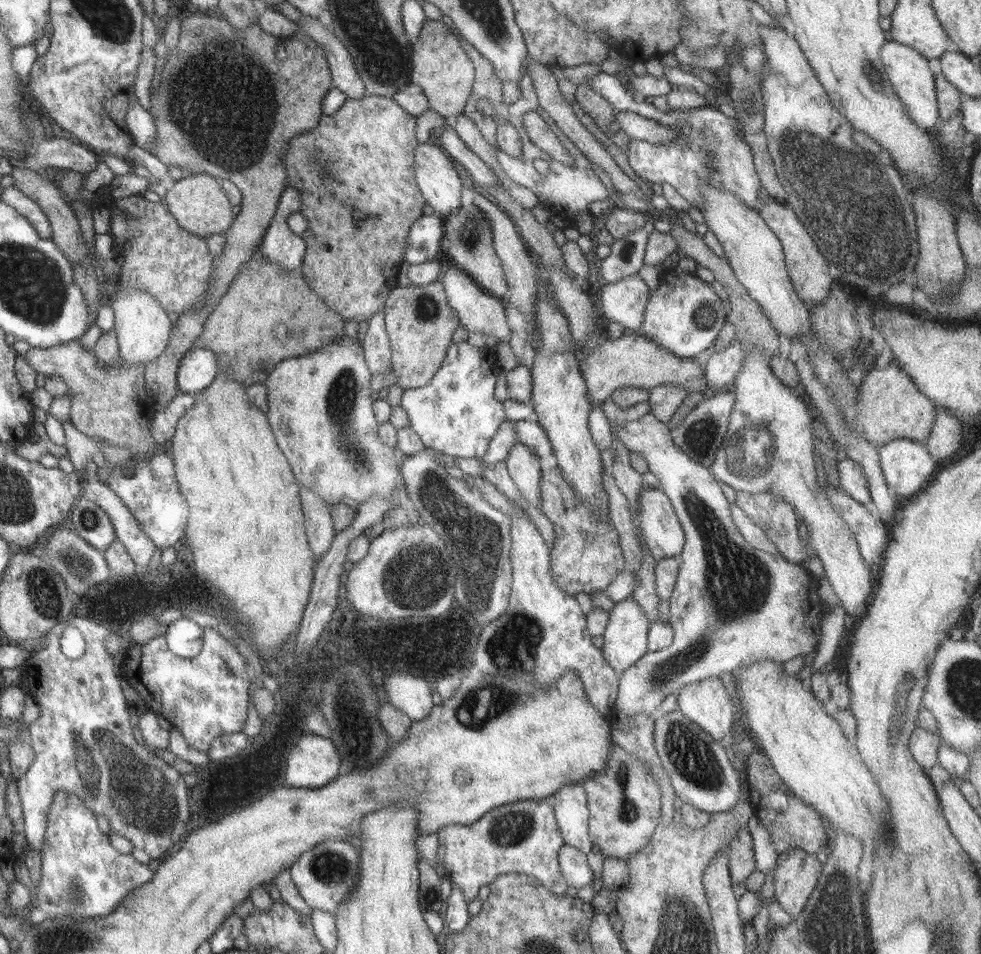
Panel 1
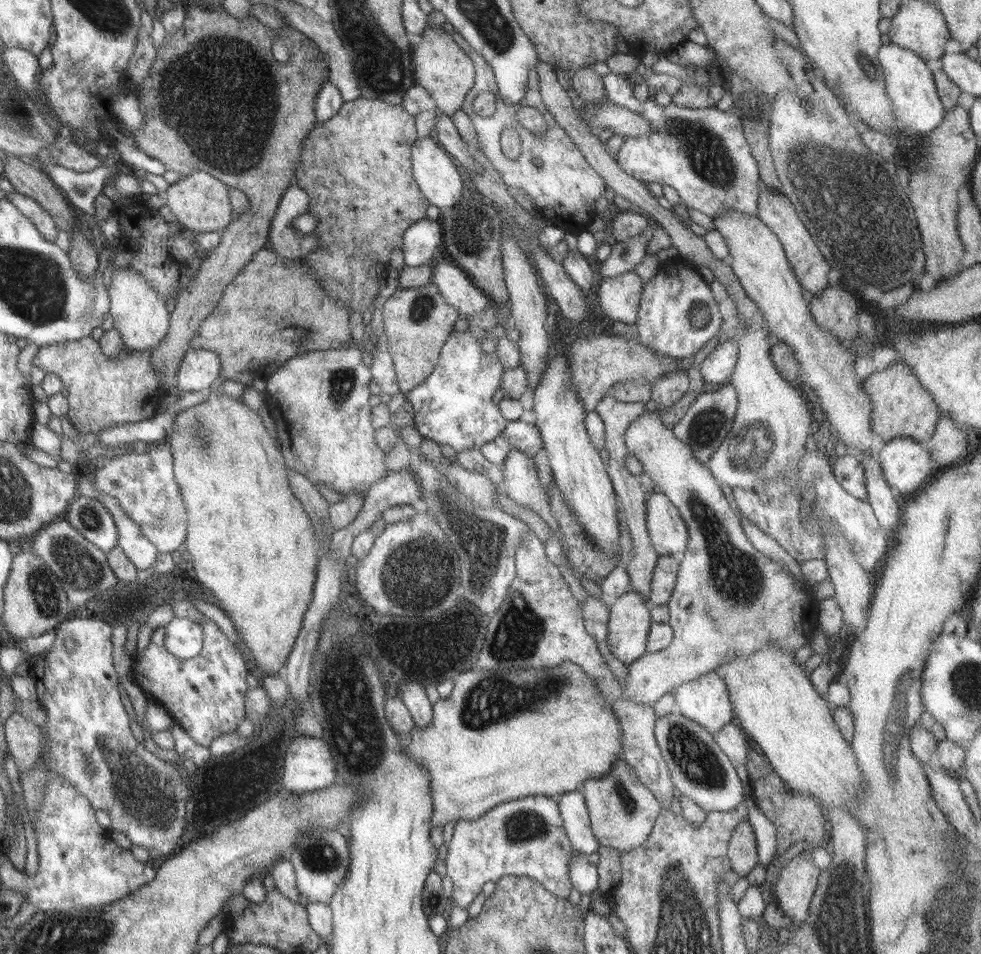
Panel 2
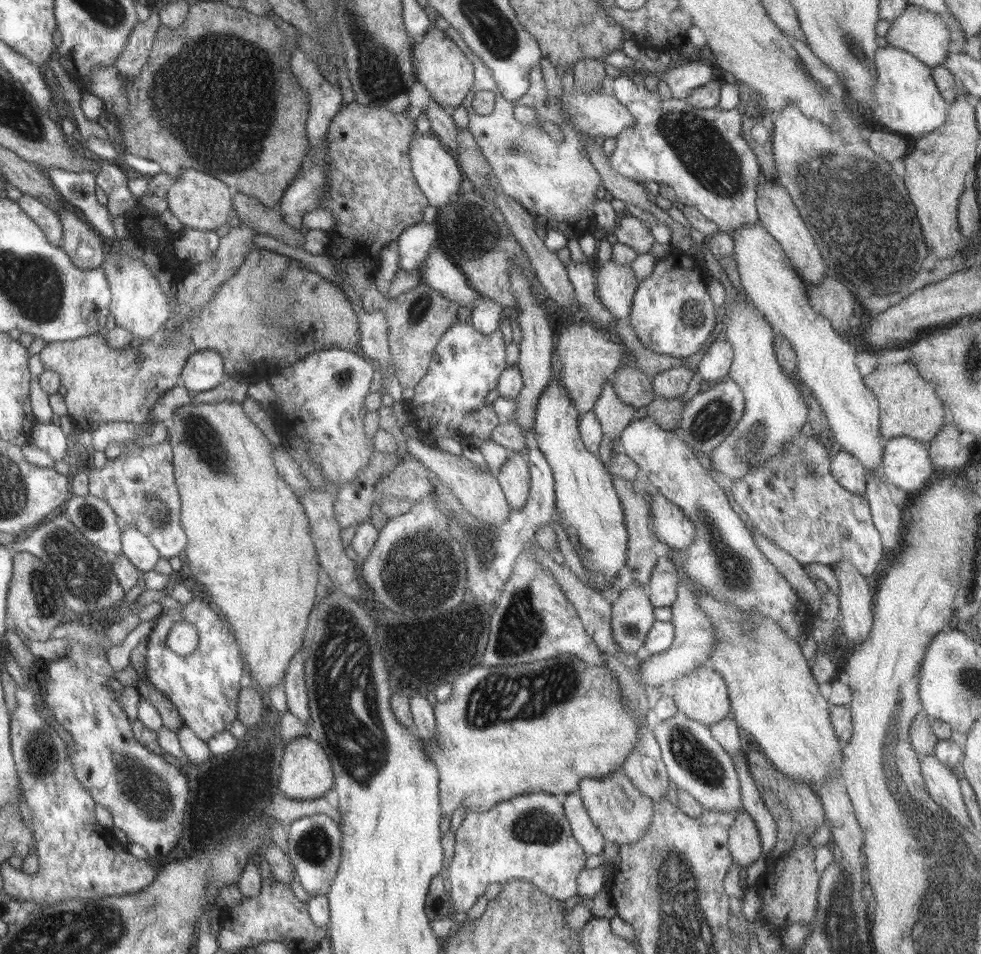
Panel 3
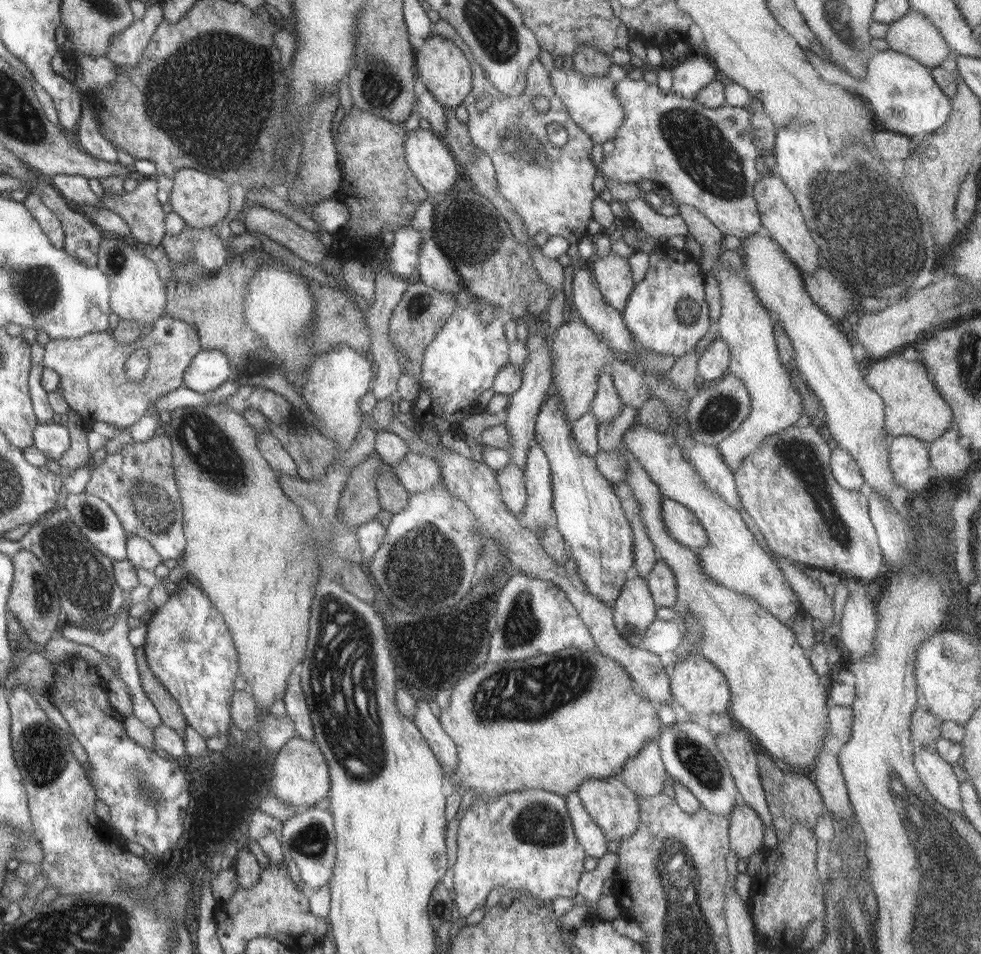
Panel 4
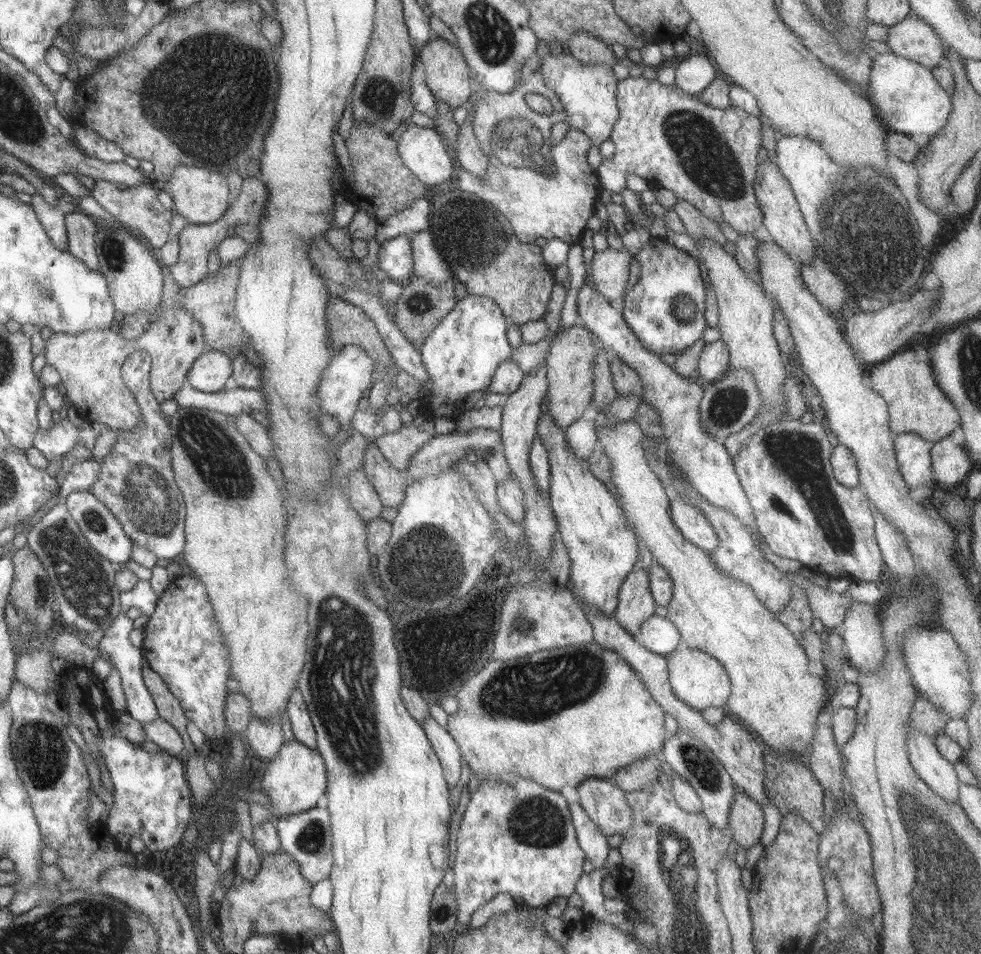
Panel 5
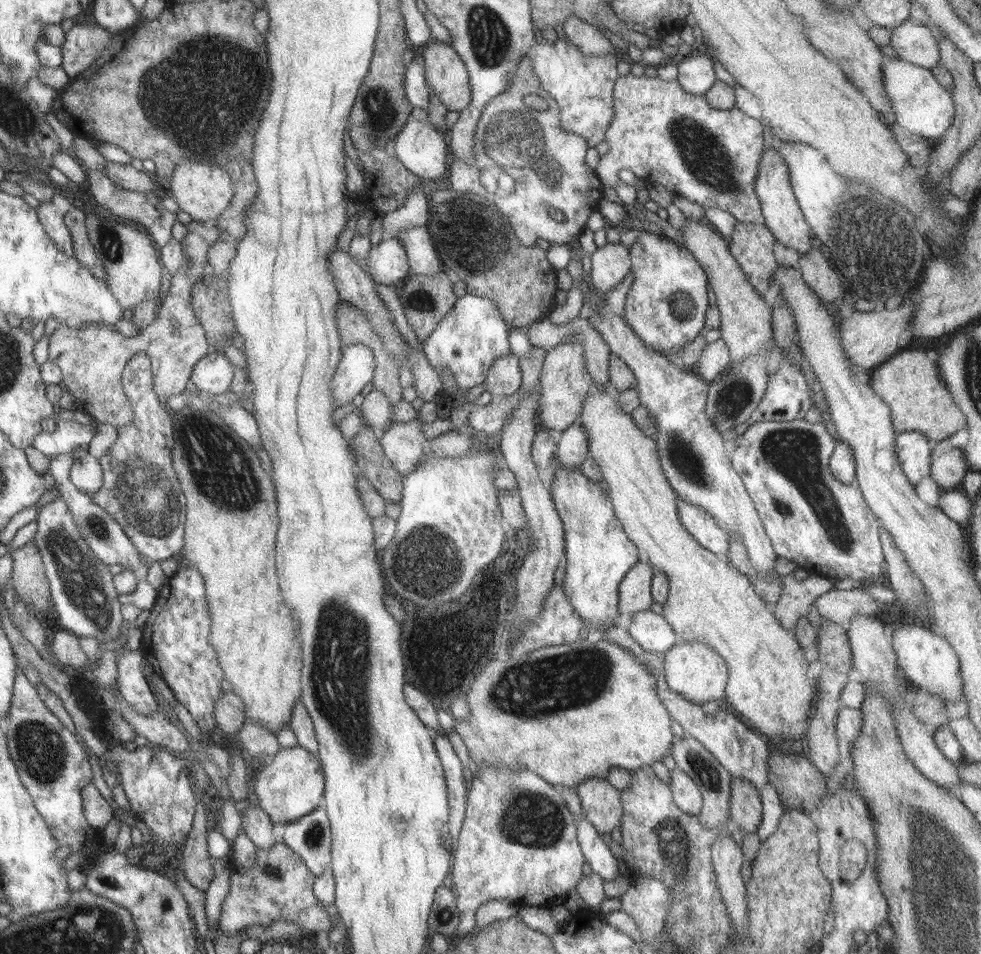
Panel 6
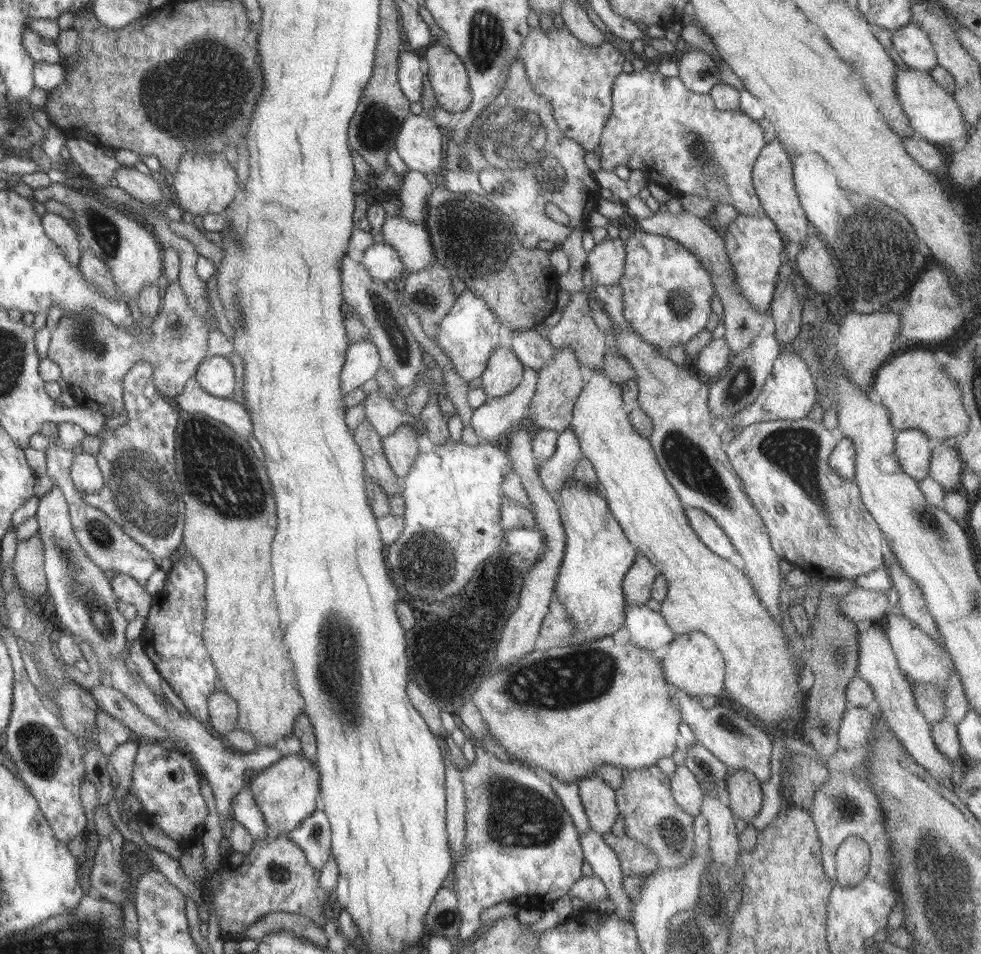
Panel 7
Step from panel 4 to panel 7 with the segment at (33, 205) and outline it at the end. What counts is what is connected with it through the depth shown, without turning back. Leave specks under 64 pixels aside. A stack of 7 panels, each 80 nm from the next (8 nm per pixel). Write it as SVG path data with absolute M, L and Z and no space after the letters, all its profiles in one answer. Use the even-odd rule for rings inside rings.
M46 211L42 218L42 224L47 236L59 247L59 251L72 265L78 266L83 259L83 243L79 233L76 233L69 221L58 214Z

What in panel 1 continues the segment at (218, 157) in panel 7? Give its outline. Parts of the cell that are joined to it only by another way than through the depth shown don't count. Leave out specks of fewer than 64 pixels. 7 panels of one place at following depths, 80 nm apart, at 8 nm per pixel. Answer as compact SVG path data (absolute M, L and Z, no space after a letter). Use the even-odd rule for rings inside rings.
M206 173L184 176L183 179L171 182L163 202L180 226L200 239L223 235L231 229L234 220L232 204L226 191L214 176Z

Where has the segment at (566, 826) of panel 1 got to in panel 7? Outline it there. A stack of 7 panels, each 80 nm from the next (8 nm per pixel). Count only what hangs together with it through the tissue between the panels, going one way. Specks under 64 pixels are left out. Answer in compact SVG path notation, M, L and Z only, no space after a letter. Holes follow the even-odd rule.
M586 830L579 835L583 858L593 868L596 875L606 885L609 897L615 902L615 914L620 920L631 922L633 919L631 897L623 891L622 879L625 877L621 871L620 859L608 846L602 835L594 830Z

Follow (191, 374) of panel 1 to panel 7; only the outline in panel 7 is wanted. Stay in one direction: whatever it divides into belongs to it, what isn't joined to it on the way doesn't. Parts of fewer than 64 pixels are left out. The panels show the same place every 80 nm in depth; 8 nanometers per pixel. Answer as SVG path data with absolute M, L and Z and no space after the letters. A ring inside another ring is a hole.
M209 355L204 358L194 377L208 394L218 399L233 401L234 368L227 357Z

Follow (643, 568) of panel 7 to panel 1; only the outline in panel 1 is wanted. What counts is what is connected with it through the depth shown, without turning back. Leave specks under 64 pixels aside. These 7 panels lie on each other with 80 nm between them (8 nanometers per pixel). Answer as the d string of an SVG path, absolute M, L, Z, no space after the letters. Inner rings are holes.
M633 596L615 603L614 609L610 611L609 621L602 634L604 644L601 651L604 660L617 673L623 673L649 651L647 647L647 634L651 623L652 621L643 613L640 606L636 604Z

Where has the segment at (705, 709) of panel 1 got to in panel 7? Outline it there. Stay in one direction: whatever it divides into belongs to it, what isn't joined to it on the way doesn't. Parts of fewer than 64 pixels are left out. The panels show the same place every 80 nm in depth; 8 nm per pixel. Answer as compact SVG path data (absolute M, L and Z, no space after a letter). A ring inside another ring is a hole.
M703 632L676 635L676 638L668 644L661 665L664 677L672 688L683 691L688 696L697 695L697 698L702 698L710 695L724 700L725 660L716 643Z

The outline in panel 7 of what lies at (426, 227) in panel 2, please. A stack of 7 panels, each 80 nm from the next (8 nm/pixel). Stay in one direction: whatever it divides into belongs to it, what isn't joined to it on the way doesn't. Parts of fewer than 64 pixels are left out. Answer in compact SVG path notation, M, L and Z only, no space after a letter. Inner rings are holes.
M377 240L367 248L361 264L374 281L389 285L393 285L394 278L401 278L405 271L399 252L383 240Z

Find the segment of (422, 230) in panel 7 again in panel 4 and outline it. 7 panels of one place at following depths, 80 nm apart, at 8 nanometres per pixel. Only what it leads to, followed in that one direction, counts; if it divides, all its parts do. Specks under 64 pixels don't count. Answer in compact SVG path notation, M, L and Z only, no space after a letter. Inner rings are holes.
M423 232L422 234L422 247L416 269L420 275L420 281L430 288L454 295L463 290L458 272L447 260L442 249L434 243L431 232Z

